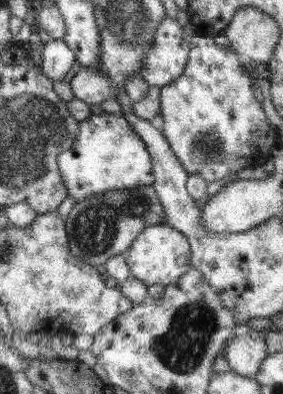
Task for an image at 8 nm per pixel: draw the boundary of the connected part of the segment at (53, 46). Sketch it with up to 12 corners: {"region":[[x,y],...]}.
{"region":[[63,39],[43,45],[41,70],[51,80],[68,79],[77,67]]}

